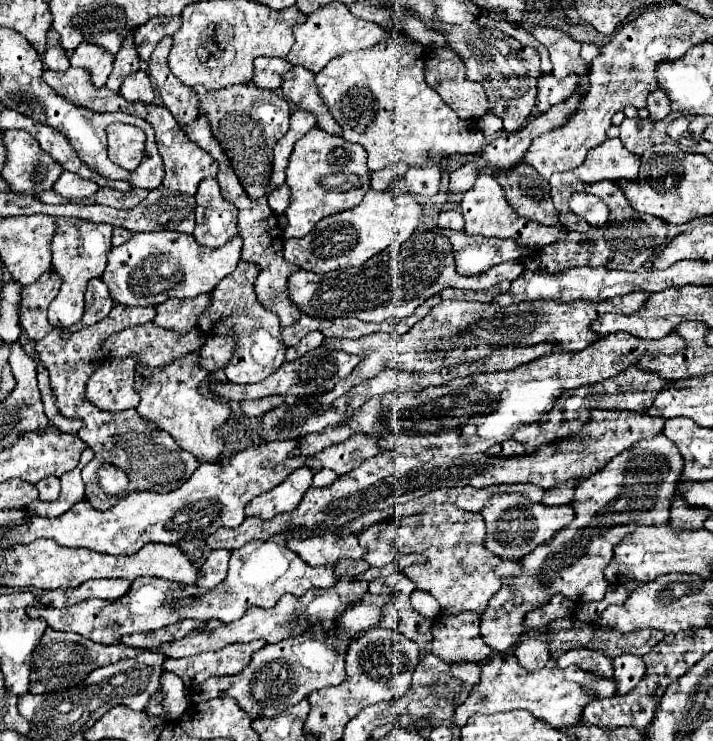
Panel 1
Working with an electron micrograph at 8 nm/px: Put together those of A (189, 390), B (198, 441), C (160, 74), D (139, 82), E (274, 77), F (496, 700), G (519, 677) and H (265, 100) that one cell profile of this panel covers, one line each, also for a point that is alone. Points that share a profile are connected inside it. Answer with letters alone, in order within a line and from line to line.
A B
C
D
E
F G
H

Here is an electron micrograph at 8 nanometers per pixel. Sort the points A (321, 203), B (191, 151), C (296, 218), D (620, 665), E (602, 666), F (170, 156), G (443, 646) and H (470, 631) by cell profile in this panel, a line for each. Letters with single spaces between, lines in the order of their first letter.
A C
B F
D
E
G H

